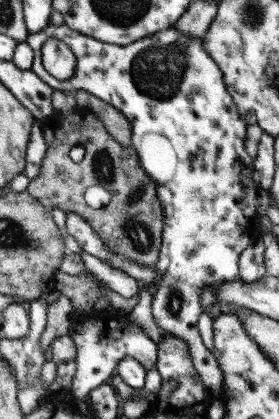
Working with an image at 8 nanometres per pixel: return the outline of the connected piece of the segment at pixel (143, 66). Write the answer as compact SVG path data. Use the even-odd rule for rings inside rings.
M50 22L41 32L30 33L26 40L34 51L31 70L50 88L69 93L86 91L110 103L128 119L132 127L131 147L137 152L142 170L155 183L164 214L162 242L156 265L159 273L156 283L158 290L151 303L151 312L163 333L179 337L188 344L194 370L198 372L211 396L219 396L222 393L224 374L200 335L197 323L200 314L207 309L202 308L198 296L211 283L237 277L240 254L260 231L257 197L262 189L253 180L254 160L248 155L245 146L250 119L238 116L238 105L226 90L222 70L211 55L206 53L203 38L181 33L175 24L124 47L82 35L65 23L54 26ZM50 38L64 42L75 55L75 70L70 79L56 79L43 67L41 49Z

